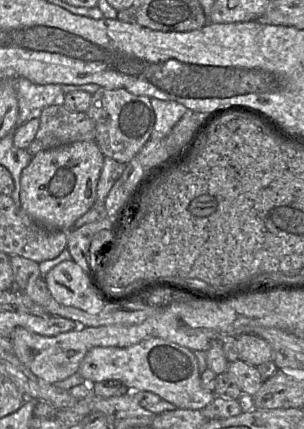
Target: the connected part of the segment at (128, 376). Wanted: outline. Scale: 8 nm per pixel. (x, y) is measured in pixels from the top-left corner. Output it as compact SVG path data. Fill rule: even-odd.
M150 337L128 347L97 346L91 348L78 371L85 380L104 382L117 380L129 390L148 391L177 408L202 410L215 398L214 392L202 388L194 352L189 348L160 337Z

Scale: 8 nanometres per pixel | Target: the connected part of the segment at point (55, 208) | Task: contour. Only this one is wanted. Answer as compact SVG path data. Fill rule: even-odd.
M95 141L74 142L40 151L22 171L21 208L47 229L70 230L95 202L104 158Z

